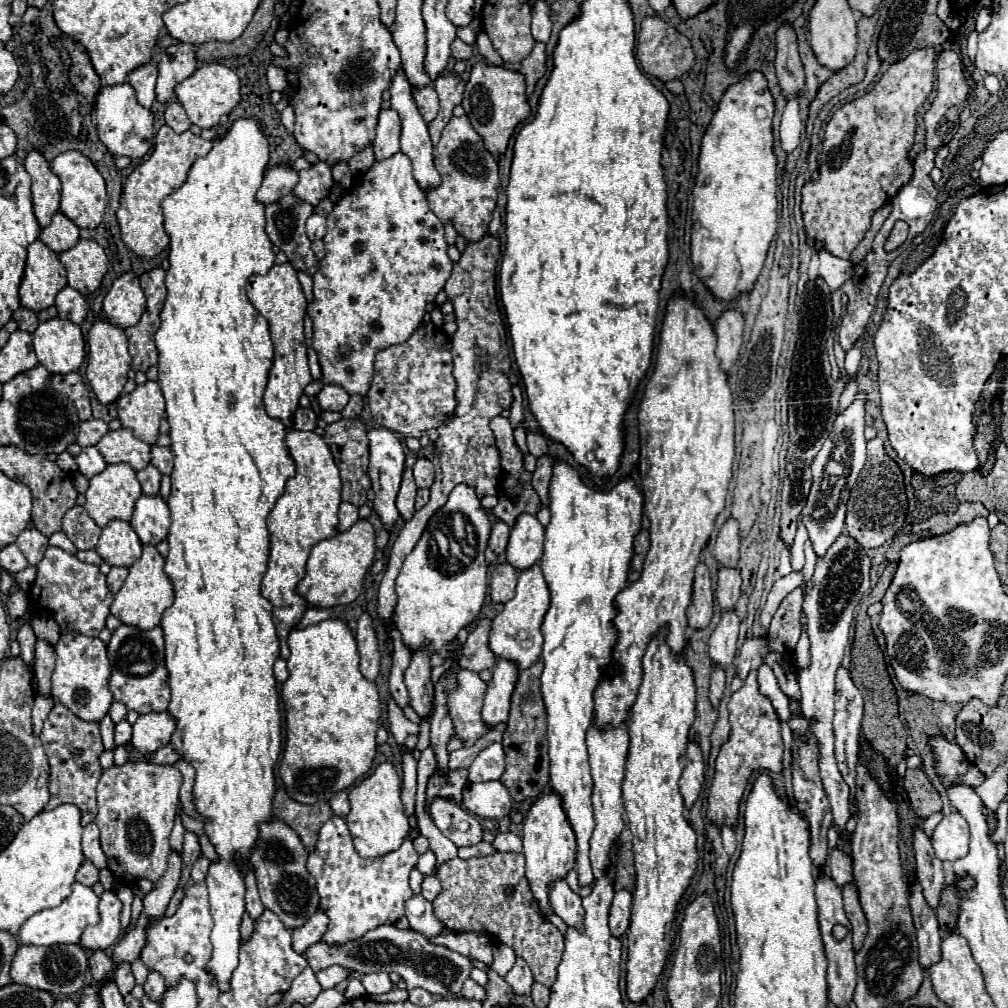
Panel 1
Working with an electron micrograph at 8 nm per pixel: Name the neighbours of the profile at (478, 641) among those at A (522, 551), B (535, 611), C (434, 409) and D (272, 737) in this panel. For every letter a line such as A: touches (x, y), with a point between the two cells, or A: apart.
A: apart
B: touches (488, 642)
C: apart
D: apart

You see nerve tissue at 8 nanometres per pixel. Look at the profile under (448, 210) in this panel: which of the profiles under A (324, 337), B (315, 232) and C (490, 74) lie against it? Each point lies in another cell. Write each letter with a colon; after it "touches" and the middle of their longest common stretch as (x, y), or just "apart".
A: touches (431, 209)
B: apart
C: touches (480, 136)

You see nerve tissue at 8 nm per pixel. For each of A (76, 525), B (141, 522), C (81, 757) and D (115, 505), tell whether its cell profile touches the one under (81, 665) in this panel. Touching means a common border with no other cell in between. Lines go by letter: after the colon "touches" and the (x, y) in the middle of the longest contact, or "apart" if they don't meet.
A: apart
B: apart
C: touches (74, 713)
D: apart

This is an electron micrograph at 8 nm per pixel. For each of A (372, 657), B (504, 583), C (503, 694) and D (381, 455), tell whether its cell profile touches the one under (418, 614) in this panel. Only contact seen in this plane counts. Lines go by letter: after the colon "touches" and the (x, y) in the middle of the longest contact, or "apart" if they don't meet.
A: apart
B: touches (488, 581)
C: apart
D: apart

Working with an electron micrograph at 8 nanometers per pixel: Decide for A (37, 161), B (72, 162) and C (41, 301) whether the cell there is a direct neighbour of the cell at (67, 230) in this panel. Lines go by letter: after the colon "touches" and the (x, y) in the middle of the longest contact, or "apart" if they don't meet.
A: touches (50, 222)
B: touches (70, 219)
C: touches (48, 247)

